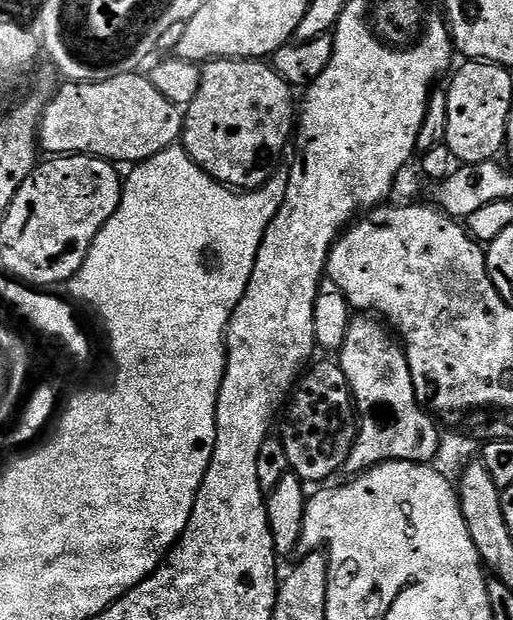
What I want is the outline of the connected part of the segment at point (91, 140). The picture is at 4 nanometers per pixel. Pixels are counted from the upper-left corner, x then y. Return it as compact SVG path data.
M124 73L117 74L114 78L108 78L104 81L96 81L94 83L63 83L63 88L53 97L52 95L46 101L46 108L42 111L42 121L38 127L38 142L43 153L55 156L99 156L102 160L109 160L115 165L133 166L139 164L141 160L152 158L152 154L160 154L160 150L175 147L179 143L182 134L182 125L184 123L184 112L181 107L172 102L168 102L168 98L164 98L164 94L160 94L160 90L156 90L156 86L152 86L149 78L142 74Z

